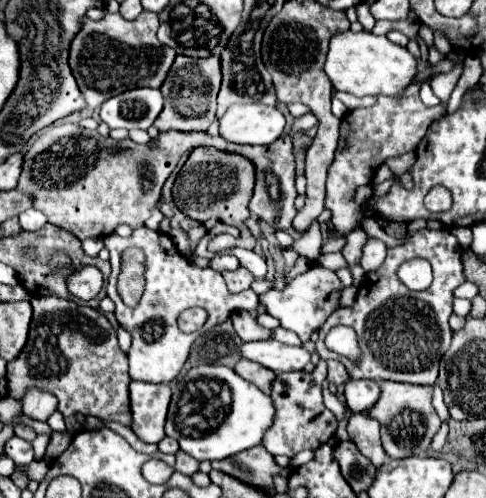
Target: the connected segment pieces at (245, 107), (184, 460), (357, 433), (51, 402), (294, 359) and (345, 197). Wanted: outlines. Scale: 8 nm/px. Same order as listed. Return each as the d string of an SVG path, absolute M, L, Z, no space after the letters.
M234 104L218 118L220 136L232 144L272 144L284 130L284 116L278 108L264 104Z
M182 450L176 452L176 466L174 466L174 470L182 472L182 474L186 474L186 476L192 476L194 472L198 472L198 466L200 466L200 462L198 462L196 458L188 456L188 454L182 452Z
M352 414L348 422L348 434L352 442L358 446L358 450L374 462L376 468L380 468L388 456L380 444L380 424L374 418L368 418L366 414Z
M28 390L20 402L22 402L24 414L28 414L36 420L42 420L42 422L46 422L46 418L58 406L54 394L46 394L44 390Z
M272 338L264 342L242 344L242 358L258 362L276 374L288 370L302 370L308 364L308 352L304 352L302 346L286 346Z
M408 86L402 98L382 96L374 106L356 108L342 118L340 144L336 150L336 158L328 168L326 180L326 208L332 210L330 222L334 224L334 236L346 236L350 230L356 230L364 218L360 206L354 202L354 190L362 184L370 184L376 168L386 158L416 150L430 124L446 114L444 104L438 104L434 108L424 106L418 92L420 86Z

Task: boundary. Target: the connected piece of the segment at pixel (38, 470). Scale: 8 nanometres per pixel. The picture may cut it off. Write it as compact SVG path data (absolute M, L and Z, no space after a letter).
M40 460L40 462L32 462L30 466L22 466L22 468L18 468L18 470L26 472L28 478L40 482L40 478L44 478L44 474L48 472L48 462L44 462L44 460Z

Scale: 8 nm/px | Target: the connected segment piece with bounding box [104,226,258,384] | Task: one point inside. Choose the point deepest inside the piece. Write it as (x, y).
(158, 352)

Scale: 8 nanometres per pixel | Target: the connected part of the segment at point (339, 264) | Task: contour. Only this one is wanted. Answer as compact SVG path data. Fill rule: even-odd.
M336 252L336 254L322 254L316 262L320 266L330 268L330 270L338 270L338 268L344 268L346 266L346 260L340 256L340 252Z

